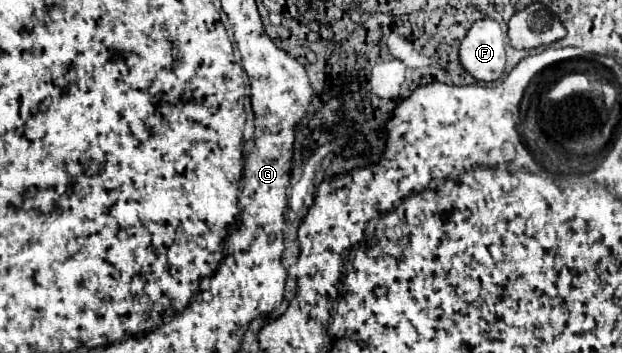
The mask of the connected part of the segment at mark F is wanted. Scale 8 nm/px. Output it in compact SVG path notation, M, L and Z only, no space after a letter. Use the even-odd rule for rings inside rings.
M475 21L459 47L463 69L477 81L497 81L505 71L505 43L505 35L497 21Z

